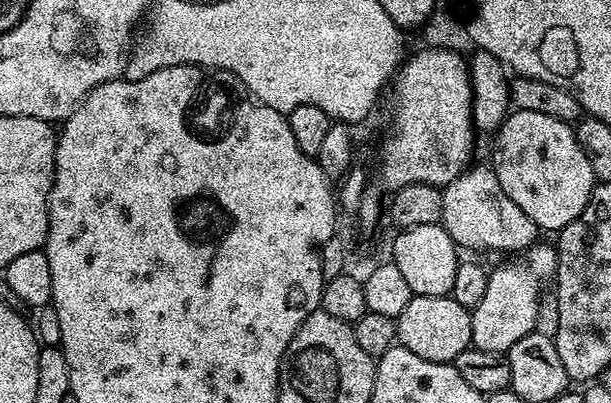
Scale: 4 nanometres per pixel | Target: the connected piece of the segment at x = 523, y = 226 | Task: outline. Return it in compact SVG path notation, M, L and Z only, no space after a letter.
M487 163L469 166L454 182L442 189L442 218L440 223L450 238L461 249L489 248L492 252L519 254L531 248L538 240L536 224L510 198Z

